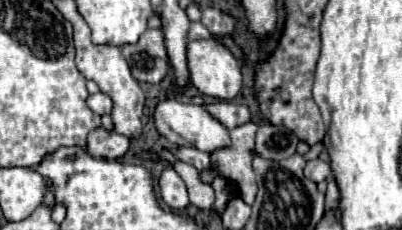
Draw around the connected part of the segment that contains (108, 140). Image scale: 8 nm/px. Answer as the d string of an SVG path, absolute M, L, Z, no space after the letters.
M95 129L89 133L87 149L89 155L93 157L103 157L103 159L121 159L131 145L131 139L125 135L119 135L117 131L105 131L105 129Z

